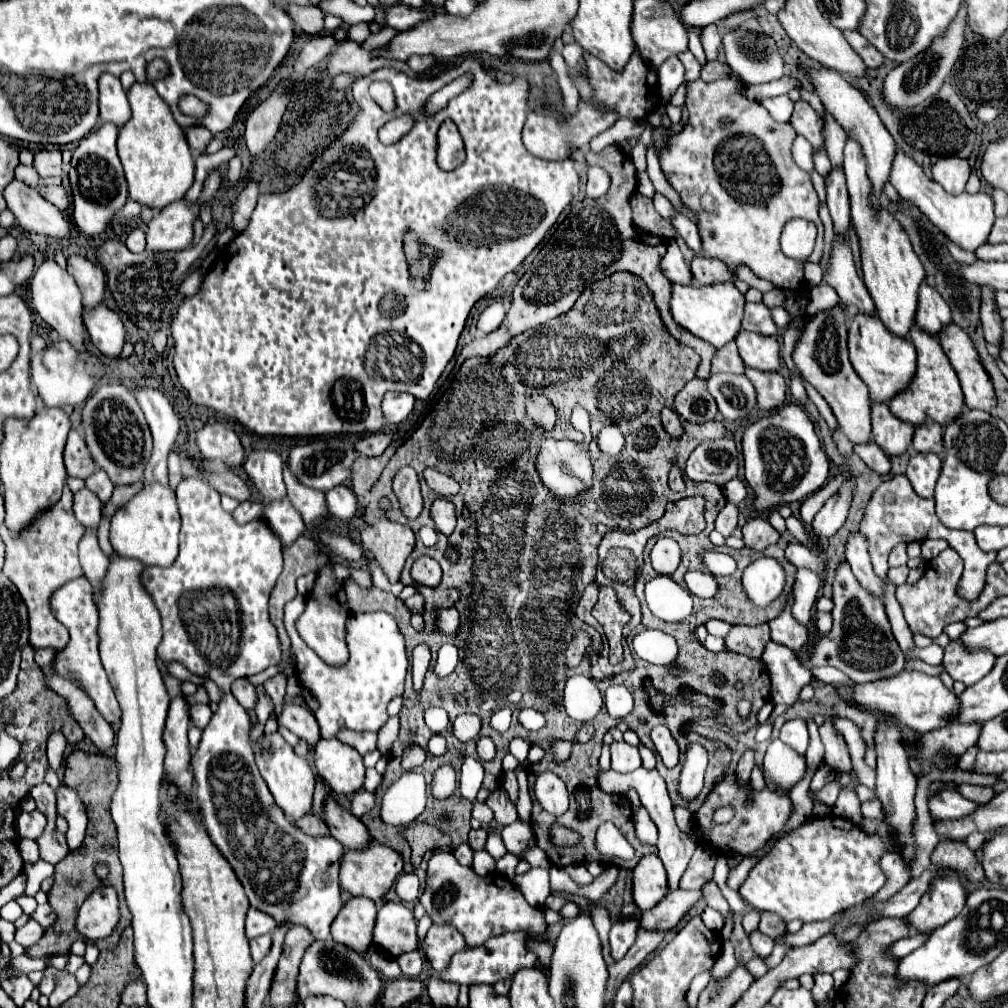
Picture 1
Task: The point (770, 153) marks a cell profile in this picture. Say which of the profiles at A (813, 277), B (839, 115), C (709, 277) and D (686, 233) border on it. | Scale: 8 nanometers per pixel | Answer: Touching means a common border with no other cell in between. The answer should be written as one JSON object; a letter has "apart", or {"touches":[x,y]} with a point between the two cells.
{"A":{"touches":[804,273]},"B":"apart","C":{"touches":[717,259]},"D":{"touches":[699,237]}}

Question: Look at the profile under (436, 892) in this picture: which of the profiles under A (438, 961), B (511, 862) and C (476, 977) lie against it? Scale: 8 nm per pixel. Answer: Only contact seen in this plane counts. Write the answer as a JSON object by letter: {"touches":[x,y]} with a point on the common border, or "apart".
{"A":{"touches":[456,930]},"B":{"touches":[503,876]},"C":{"touches":[501,934]}}

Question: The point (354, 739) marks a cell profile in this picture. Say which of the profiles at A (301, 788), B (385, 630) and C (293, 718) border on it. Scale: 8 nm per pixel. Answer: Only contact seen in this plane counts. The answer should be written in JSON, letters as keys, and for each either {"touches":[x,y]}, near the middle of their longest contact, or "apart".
{"A":"apart","B":{"touches":[355,731]},"C":"apart"}

